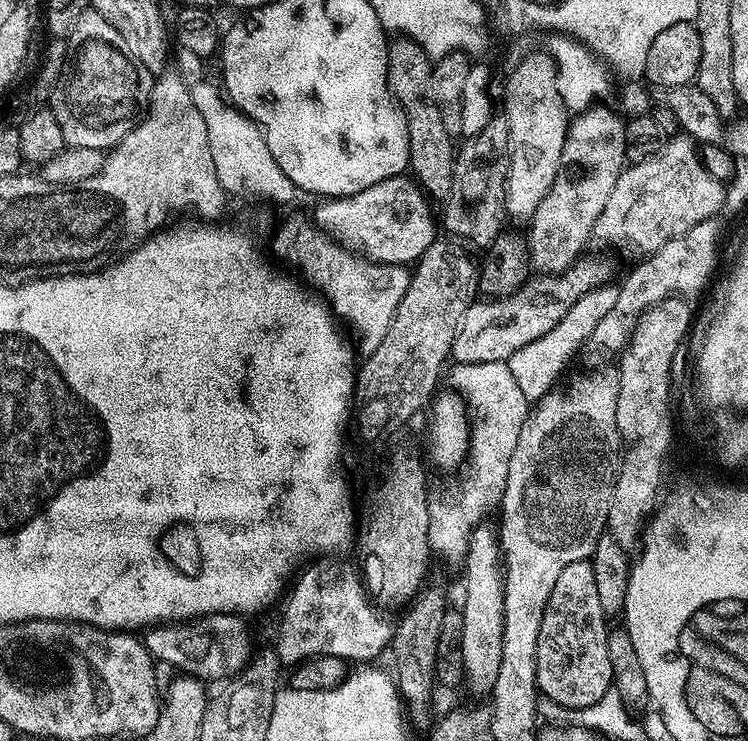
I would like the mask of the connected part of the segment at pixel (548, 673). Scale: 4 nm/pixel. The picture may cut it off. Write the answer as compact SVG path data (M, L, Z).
M588 560L570 562L566 570L558 576L554 590L550 594L550 602L546 606L546 614L542 620L542 630L538 634L538 650L536 651L536 687L547 699L562 705L563 708L585 708L594 706L602 694L612 688L612 671L610 658L606 651L606 638L610 631L606 614L602 610L602 602L598 602L598 586L594 582L594 570Z

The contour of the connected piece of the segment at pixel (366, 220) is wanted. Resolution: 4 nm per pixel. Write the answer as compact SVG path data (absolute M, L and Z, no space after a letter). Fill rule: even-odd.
M407 175L395 176L389 180L378 182L353 196L321 199L314 224L329 241L335 241L341 248L347 249L365 261L371 261L373 264L412 266L419 260L422 253L438 239L437 221L436 224L432 221L432 214L424 199L426 198L421 189Z

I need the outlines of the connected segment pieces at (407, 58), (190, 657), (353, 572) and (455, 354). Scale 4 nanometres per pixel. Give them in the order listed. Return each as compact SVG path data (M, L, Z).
M396 38L388 46L388 89L396 98L400 109L406 114L406 126L410 134L410 165L411 175L415 183L425 193L441 192L447 194L452 191L452 175L454 174L454 162L456 161L457 149L452 148L454 137L442 126L442 114L438 114L438 106L432 97L432 66L433 61L429 59L426 50L420 44L407 38Z
M212 612L208 616L190 620L161 622L149 627L142 639L153 661L165 660L180 668L176 670L183 670L206 682L220 680L223 676L232 678L248 665L254 652L248 638L248 628L240 620L243 619L239 615L230 612Z
M316 564L308 568L296 580L288 601L284 604L284 613L280 616L280 629L276 632L274 647L280 656L281 665L297 666L316 656L337 656L353 662L353 660L370 660L372 662L380 651L387 649L392 643L394 624L380 612L381 609L369 595L361 573L352 564Z
M550 282L544 288L546 294L538 292L531 300L525 303L523 298L524 294L520 292L500 301L475 301L472 311L469 311L469 313L464 316L461 329L457 332L455 340L452 343L451 359L458 364L507 361L514 353L520 350L520 348L526 346L526 344L532 342L532 340L544 336L546 332L550 332L571 307L573 304L571 297L566 298L562 296L558 298L552 294L557 288L556 283Z

